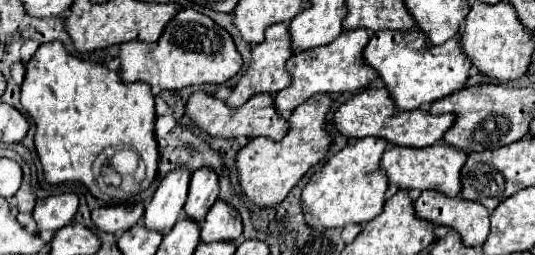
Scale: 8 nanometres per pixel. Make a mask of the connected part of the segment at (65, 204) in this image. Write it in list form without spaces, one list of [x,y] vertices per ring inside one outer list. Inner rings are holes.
[[[67,192],[39,200],[33,210],[33,218],[39,230],[59,230],[73,222],[77,208],[79,208],[79,196],[75,192]]]

